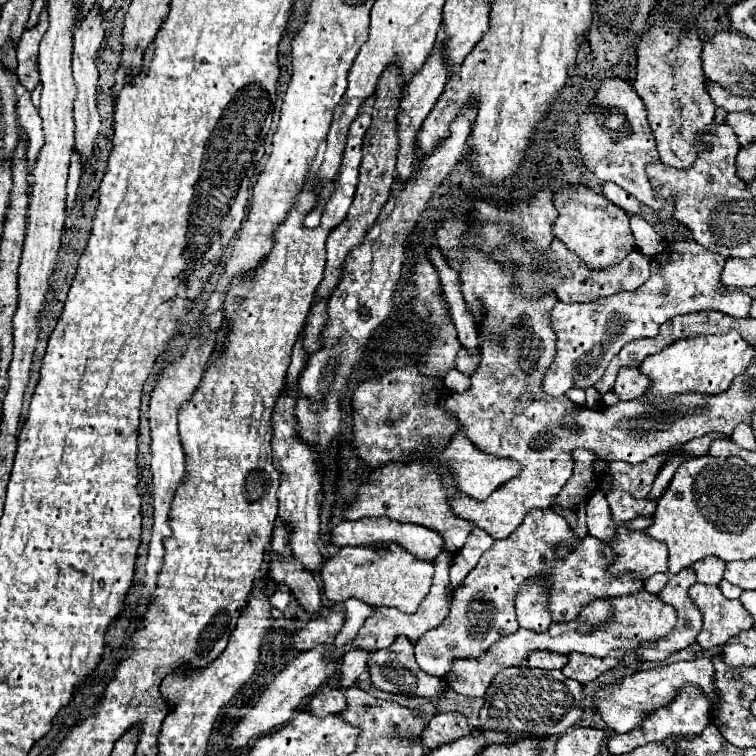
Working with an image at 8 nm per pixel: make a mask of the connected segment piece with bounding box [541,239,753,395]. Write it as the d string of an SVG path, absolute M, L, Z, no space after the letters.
M695 239L669 243L663 253L651 259L651 277L639 289L587 305L557 303L551 309L551 327L557 333L557 355L543 375L541 389L547 395L563 395L573 387L593 387L605 373L611 357L617 355L623 345L655 337L659 327L677 315L721 311L731 317L749 317L753 299L745 291L729 291L719 283L723 261L725 257L711 253Z

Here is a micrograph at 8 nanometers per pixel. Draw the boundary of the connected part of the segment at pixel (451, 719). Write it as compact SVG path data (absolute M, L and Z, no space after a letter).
M439 713L439 715L429 719L429 723L427 723L427 727L421 735L421 741L429 751L433 751L433 749L439 749L445 743L453 743L461 737L467 737L469 733L471 733L469 721L463 715L459 715L459 713Z

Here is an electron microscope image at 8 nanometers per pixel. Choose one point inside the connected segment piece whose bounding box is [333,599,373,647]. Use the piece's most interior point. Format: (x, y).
(356, 610)

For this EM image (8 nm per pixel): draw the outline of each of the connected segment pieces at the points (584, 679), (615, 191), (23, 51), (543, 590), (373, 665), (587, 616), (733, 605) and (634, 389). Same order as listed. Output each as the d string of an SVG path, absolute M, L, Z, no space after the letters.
M611 651L607 657L587 657L581 653L571 653L569 655L569 663L565 665L563 675L577 679L579 683L589 683L595 677L599 677L601 673L617 667L623 661L623 651Z
M603 183L603 185L601 185L601 191L603 191L603 195L605 195L611 203L615 203L617 207L621 207L623 211L627 211L627 213L631 213L631 215L641 213L641 205L635 201L635 197L631 197L629 193L625 193L619 185L615 185L615 183Z
M43 11L41 13L41 19L39 19L39 25L33 27L33 29L27 29L17 45L17 61L19 61L19 67L17 67L17 77L19 77L19 83L27 89L27 91L33 91L33 87L39 83L39 73L37 73L37 49L39 49L39 41L41 37L45 35L47 31L47 13Z
M537 577L523 583L515 597L515 609L521 627L533 629L537 633L549 629L553 619L547 607L547 583Z
M395 637L393 645L387 649L371 651L369 653L369 681L373 687L385 691L385 693L395 693L395 695L405 695L405 697L427 697L427 699L441 699L445 697L445 687L443 679L427 675L419 669L415 657L413 657L413 643L407 637Z
M609 599L603 601L593 601L589 603L581 613L579 613L579 621L585 621L587 625L599 625L603 621L607 621L611 615L609 611Z
M695 583L689 589L689 599L703 615L703 629L697 643L703 649L725 645L733 635L753 627L753 619L737 599L725 599L715 585Z
M633 365L633 367L619 369L613 393L619 397L619 401L633 401L645 395L649 387L651 387L649 377L641 373L639 365Z

